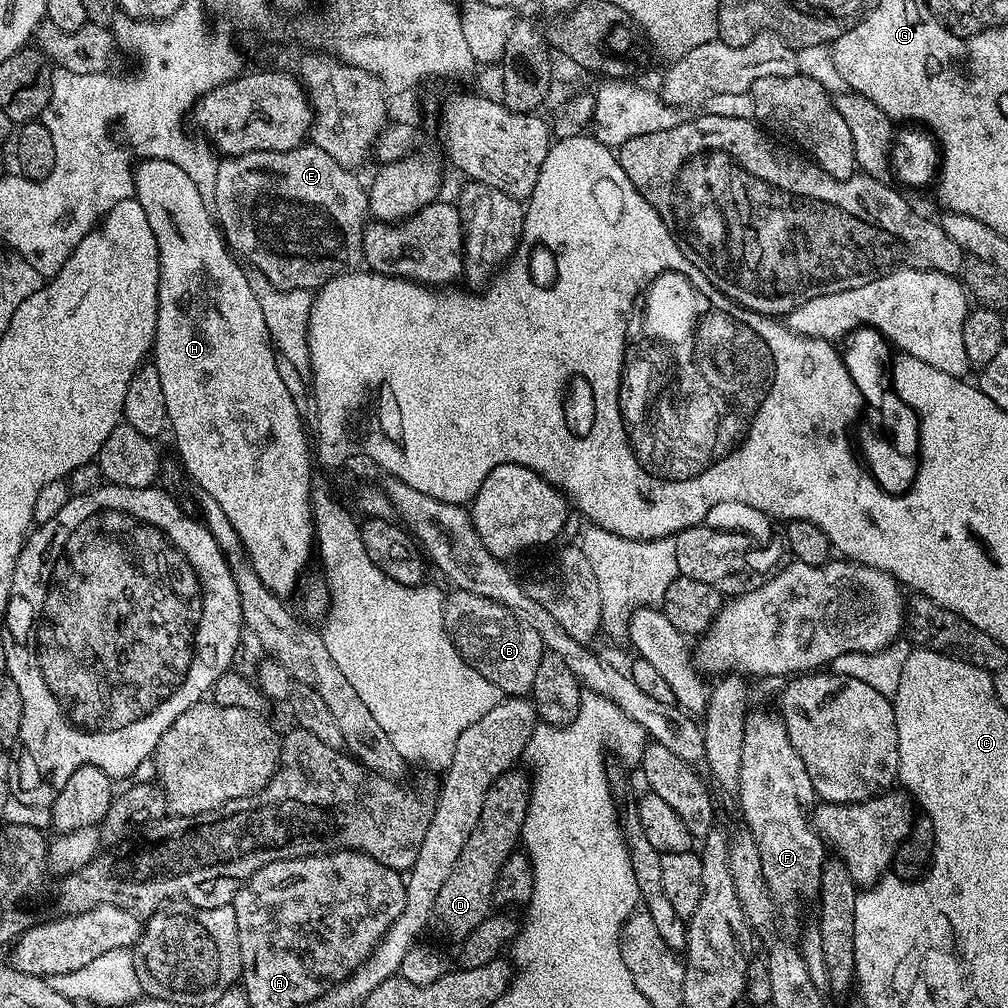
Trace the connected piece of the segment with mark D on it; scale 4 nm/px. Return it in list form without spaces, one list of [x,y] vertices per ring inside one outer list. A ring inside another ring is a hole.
[[[504,772],[496,779],[494,786],[486,790],[486,802],[482,802],[478,826],[470,830],[466,846],[462,846],[462,854],[458,854],[454,870],[450,870],[450,878],[446,878],[442,890],[438,890],[438,898],[434,898],[431,923],[437,924],[442,931],[449,932],[452,936],[467,936],[468,932],[474,930],[493,911],[492,887],[498,870],[502,870],[502,862],[506,862],[509,854],[517,851],[520,844],[520,831],[532,793],[529,773],[524,772]]]

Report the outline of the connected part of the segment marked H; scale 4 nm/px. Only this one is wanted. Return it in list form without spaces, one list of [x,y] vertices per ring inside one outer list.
[[[147,158],[139,161],[140,165],[135,165],[134,175],[132,178],[132,186],[134,189],[134,198],[142,206],[142,210],[146,210],[146,222],[150,222],[150,230],[154,230],[154,238],[158,242],[158,258],[160,259],[160,281],[158,282],[158,318],[156,319],[156,342],[152,346],[150,353],[151,359],[158,370],[158,379],[162,382],[162,395],[166,397],[166,410],[168,411],[168,424],[170,425],[170,432],[176,435],[176,451],[175,455],[178,457],[180,464],[186,473],[187,479],[193,485],[202,487],[207,493],[211,495],[222,506],[223,513],[230,520],[230,526],[234,526],[234,530],[238,534],[238,538],[242,538],[242,546],[246,550],[248,560],[254,566],[254,574],[258,574],[258,578],[262,578],[264,585],[269,588],[276,596],[281,598],[288,598],[288,595],[295,590],[296,587],[301,587],[300,575],[304,572],[304,567],[308,564],[308,559],[313,559],[314,556],[314,529],[312,526],[312,473],[314,471],[314,456],[310,451],[310,436],[304,433],[304,424],[300,421],[300,408],[296,405],[296,400],[292,397],[292,392],[288,389],[288,384],[284,381],[284,376],[280,373],[281,365],[278,363],[278,353],[272,347],[272,339],[268,336],[266,330],[266,318],[262,318],[262,306],[258,306],[258,298],[254,298],[254,290],[250,290],[250,282],[248,281],[248,272],[242,267],[241,261],[230,251],[227,244],[224,242],[224,233],[220,231],[217,221],[214,219],[213,209],[210,207],[209,201],[202,198],[202,194],[198,190],[198,186],[194,186],[194,181],[190,179],[190,174],[186,174],[186,170],[182,170],[182,166],[174,166],[174,162],[169,160],[150,160]]]

